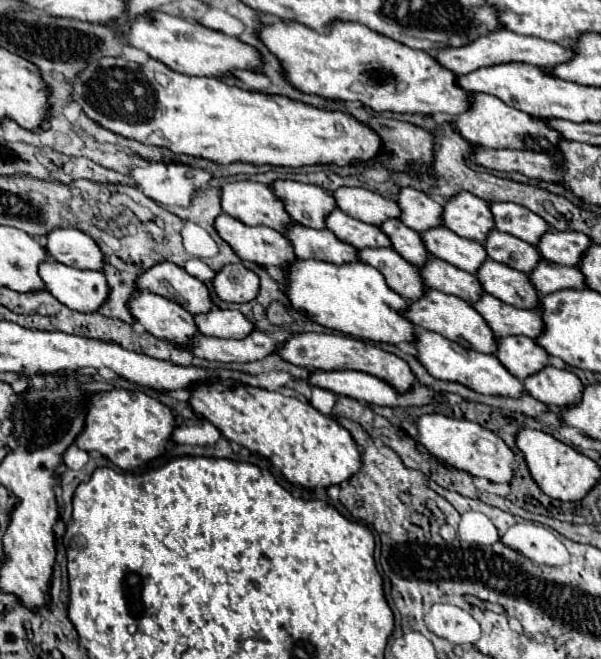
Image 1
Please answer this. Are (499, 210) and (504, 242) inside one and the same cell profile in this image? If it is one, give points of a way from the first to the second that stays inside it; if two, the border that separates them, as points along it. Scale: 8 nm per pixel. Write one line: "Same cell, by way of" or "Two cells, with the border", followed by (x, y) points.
Two cells, with the border (495, 228), (504, 233), (510, 233), (510, 235), (530, 243), (530, 245), (537, 246)

